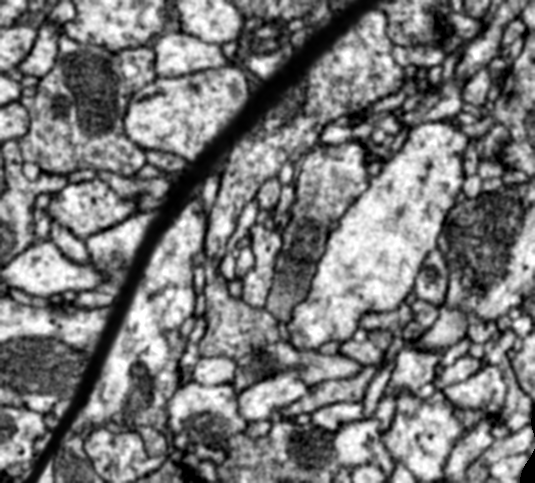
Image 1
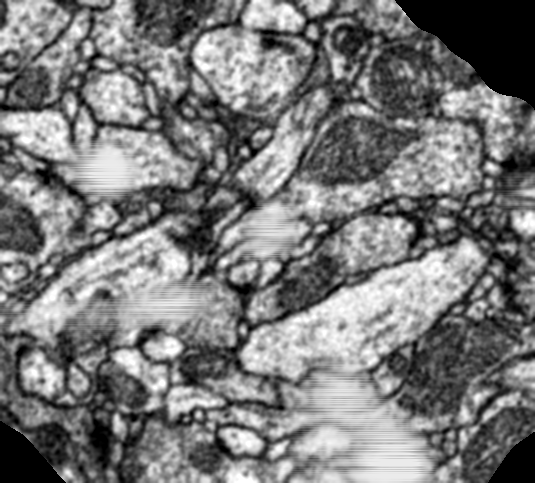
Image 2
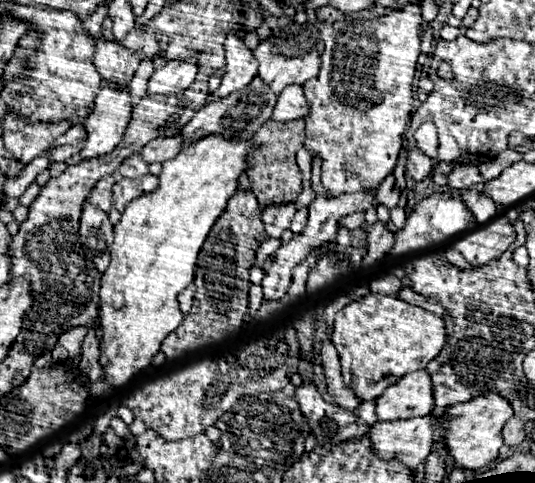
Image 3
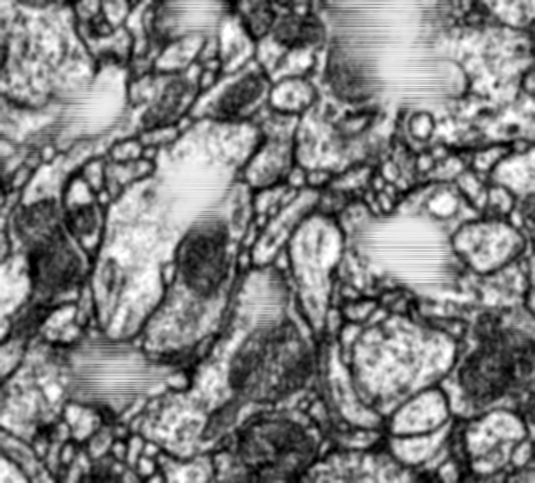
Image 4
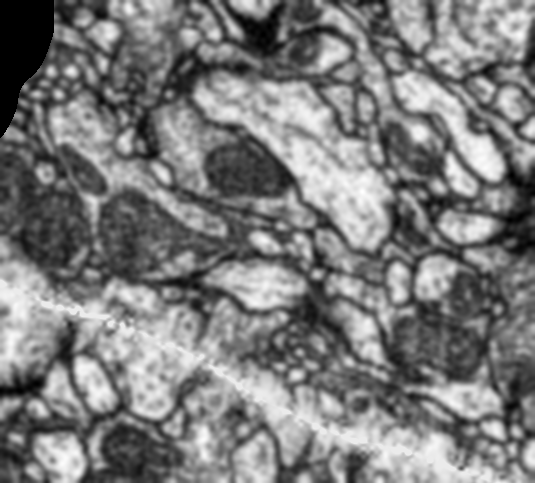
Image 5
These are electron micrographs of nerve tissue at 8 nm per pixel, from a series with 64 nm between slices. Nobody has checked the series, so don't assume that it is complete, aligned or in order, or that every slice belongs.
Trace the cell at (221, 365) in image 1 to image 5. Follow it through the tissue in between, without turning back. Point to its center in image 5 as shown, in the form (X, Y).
(398, 278)

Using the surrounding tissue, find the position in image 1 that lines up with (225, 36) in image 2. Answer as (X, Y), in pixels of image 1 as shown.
(148, 98)

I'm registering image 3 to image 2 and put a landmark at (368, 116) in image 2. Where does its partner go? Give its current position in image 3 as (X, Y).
(260, 381)

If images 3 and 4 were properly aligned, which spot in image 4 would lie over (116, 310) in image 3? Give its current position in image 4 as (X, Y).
(105, 290)

